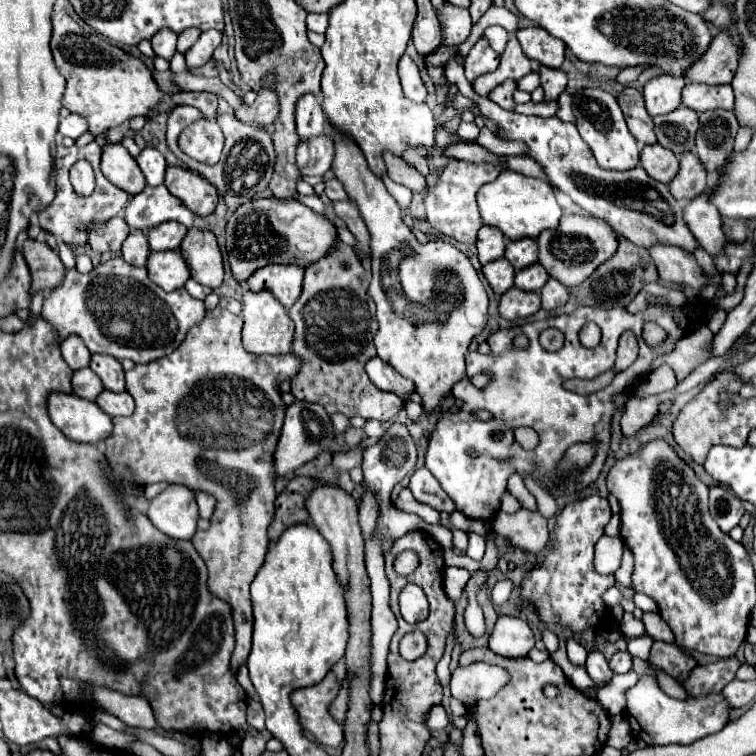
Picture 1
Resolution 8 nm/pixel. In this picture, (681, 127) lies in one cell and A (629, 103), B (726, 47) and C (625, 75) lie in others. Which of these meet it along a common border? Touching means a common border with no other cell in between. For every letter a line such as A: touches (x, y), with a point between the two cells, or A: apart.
A: touches (654, 129)
B: apart
C: apart

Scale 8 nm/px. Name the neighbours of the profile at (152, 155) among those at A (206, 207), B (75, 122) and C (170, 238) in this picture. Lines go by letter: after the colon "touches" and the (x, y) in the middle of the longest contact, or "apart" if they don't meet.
A: touches (164, 174)
B: apart
C: apart

